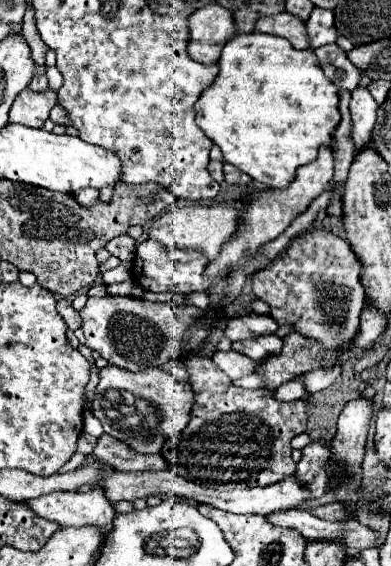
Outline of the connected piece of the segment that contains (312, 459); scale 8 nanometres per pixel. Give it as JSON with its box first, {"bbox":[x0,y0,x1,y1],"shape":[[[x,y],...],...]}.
{"bbox":[296,441,328,495],"shape":[[[312,441],[302,449],[302,459],[298,461],[296,477],[300,483],[306,483],[314,495],[322,495],[328,487],[328,475],[324,465],[328,463],[326,445],[322,441]]]}

